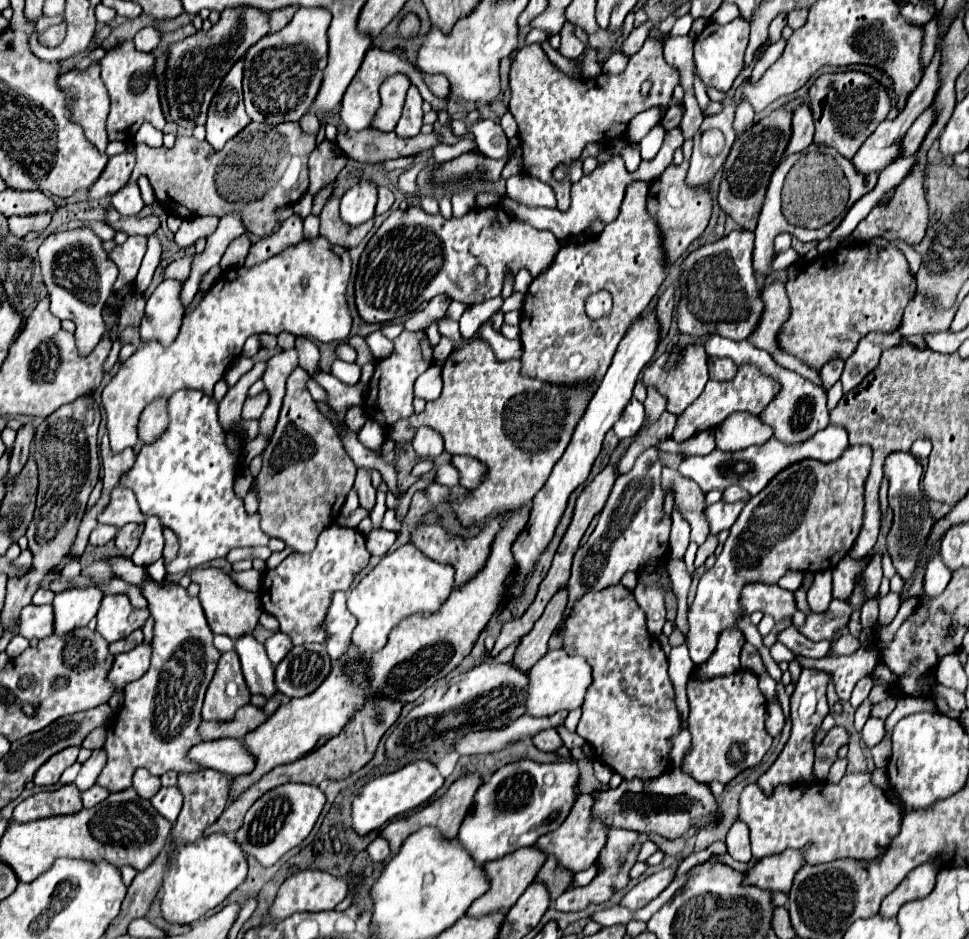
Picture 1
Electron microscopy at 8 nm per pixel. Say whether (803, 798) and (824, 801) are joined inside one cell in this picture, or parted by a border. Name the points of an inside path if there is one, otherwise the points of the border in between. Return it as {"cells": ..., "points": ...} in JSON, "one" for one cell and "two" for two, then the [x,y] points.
{"cells":"one","points":[[814,798]]}

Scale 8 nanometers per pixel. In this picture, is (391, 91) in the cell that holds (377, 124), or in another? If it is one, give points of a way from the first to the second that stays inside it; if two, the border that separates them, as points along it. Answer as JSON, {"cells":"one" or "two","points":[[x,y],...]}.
{"cells":"one","points":[[388,107]]}

